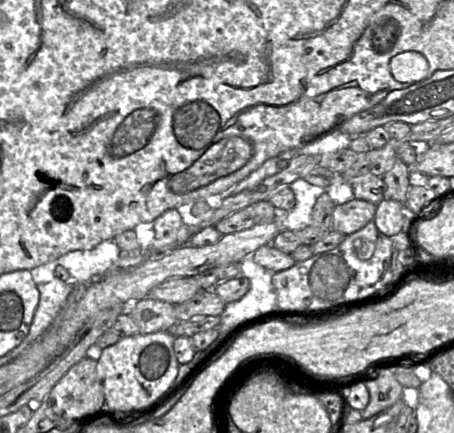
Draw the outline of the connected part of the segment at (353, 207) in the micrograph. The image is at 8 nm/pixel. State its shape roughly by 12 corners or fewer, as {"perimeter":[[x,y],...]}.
{"perimeter":[[336,205],[332,229],[352,234],[374,219],[377,205]]}

